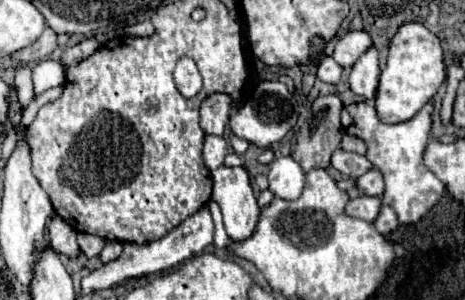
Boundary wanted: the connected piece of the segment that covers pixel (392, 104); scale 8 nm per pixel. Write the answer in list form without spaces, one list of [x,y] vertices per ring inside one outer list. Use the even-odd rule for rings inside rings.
[[[406,22],[398,28],[390,40],[388,62],[380,74],[380,86],[374,100],[378,116],[386,124],[398,124],[410,120],[440,88],[446,80],[446,64],[440,40],[424,24]]]

